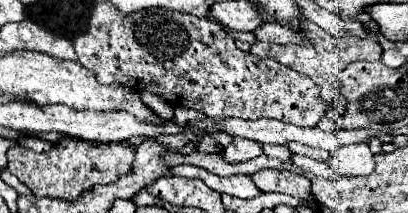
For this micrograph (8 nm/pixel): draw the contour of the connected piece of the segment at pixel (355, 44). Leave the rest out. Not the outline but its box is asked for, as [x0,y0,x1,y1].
[251,20,381,102]

